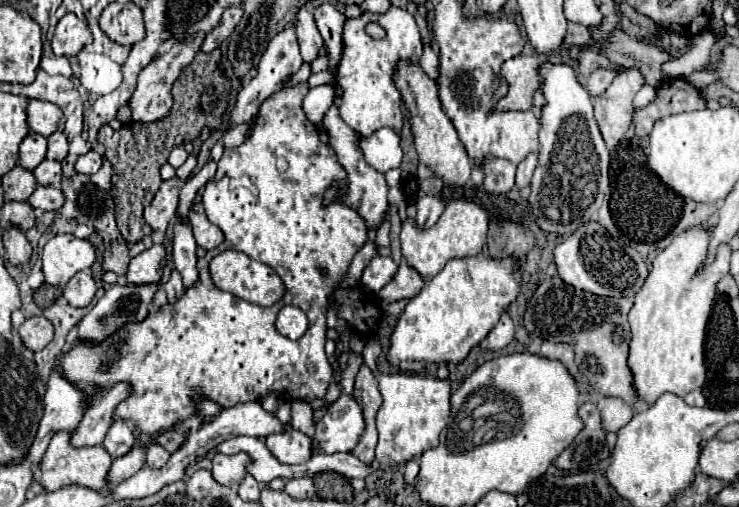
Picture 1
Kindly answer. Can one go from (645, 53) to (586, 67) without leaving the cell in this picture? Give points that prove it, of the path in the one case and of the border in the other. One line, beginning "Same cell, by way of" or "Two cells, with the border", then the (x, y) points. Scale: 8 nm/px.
Two cells, with the border (593, 51), (597, 51), (597, 53), (607, 56), (616, 64), (625, 66), (627, 69)

